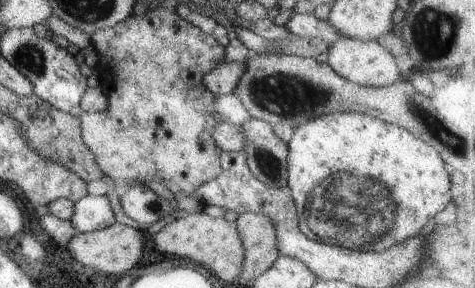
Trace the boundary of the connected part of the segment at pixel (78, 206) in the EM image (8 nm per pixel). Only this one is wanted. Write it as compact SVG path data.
M89 194L74 203L74 213L70 220L79 233L101 230L116 222L115 214L113 213L113 209L111 209L111 203L109 203L107 195L95 196Z

